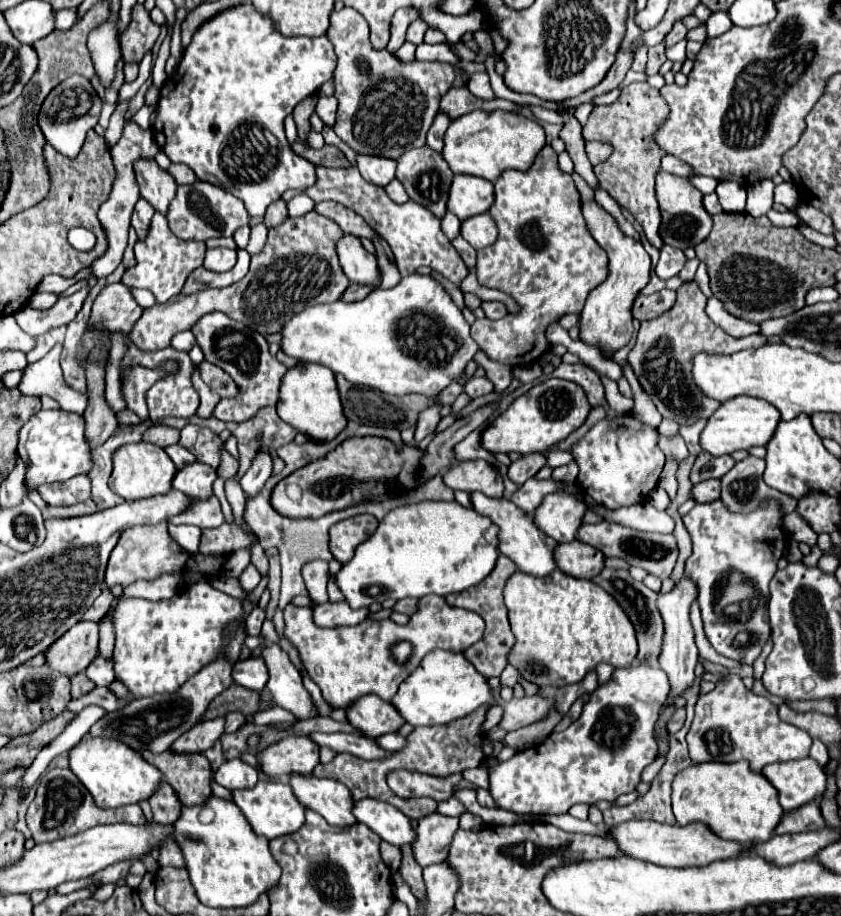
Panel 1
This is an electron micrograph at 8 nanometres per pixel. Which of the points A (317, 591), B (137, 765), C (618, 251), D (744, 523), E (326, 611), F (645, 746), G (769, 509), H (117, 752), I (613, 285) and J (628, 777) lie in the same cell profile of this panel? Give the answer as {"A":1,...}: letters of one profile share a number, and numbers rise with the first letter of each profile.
{"A":1,"B":2,"C":3,"D":4,"E":5,"F":6,"G":4,"H":2,"I":3,"J":6}

